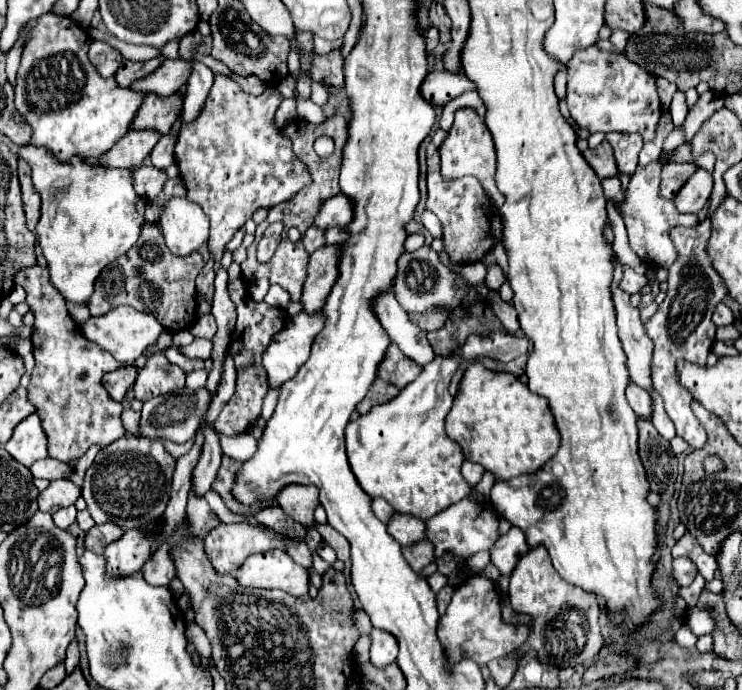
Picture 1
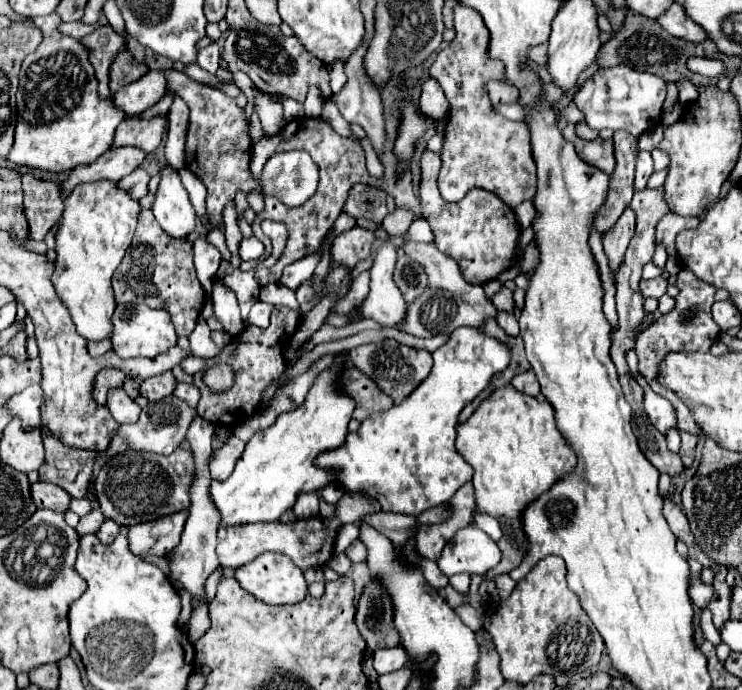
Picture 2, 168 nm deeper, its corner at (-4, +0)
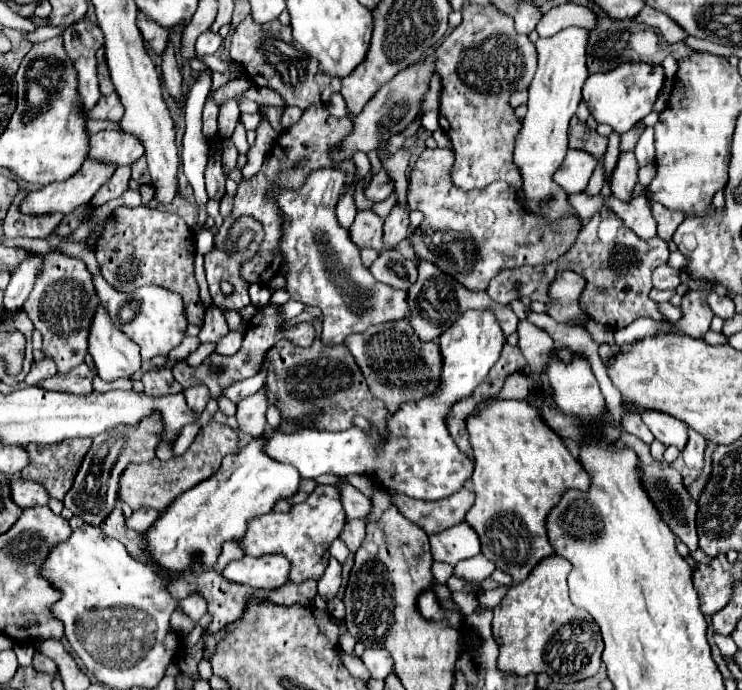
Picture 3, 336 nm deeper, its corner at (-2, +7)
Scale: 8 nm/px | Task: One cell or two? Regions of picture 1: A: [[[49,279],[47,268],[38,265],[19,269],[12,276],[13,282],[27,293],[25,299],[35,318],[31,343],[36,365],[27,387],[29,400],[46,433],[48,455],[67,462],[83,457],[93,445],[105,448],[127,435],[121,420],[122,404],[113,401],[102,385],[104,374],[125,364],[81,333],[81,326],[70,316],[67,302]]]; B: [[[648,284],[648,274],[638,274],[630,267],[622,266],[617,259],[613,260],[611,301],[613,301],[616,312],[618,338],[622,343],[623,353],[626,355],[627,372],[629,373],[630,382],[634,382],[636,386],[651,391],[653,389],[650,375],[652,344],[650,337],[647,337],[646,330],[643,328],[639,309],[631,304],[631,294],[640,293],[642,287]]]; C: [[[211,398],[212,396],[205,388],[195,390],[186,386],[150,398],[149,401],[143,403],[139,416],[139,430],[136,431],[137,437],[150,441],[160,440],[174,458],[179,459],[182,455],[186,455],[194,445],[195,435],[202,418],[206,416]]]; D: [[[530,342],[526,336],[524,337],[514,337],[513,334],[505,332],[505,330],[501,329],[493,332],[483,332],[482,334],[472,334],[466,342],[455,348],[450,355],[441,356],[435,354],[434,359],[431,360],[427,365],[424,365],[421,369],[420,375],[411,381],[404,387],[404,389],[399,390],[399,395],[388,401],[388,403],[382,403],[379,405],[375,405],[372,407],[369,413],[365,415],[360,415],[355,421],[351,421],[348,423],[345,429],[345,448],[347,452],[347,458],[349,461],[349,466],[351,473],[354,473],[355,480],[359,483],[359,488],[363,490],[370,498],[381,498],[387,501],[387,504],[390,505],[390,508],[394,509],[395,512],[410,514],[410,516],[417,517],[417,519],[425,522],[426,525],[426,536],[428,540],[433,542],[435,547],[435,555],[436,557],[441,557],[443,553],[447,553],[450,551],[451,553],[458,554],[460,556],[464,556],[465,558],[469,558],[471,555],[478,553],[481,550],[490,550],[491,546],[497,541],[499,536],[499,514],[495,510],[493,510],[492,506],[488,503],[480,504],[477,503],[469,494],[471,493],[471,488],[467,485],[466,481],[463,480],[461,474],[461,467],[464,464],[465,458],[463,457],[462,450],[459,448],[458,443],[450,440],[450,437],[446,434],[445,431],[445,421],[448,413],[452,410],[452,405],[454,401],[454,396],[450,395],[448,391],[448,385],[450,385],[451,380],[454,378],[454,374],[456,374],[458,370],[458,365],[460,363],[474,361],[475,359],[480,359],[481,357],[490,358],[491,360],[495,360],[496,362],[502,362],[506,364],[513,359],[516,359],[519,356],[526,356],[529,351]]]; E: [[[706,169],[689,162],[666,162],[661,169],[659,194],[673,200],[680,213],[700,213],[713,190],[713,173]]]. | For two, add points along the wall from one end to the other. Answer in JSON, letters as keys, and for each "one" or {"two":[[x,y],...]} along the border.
{"A":"one","B":{"two":[[623,266],[620,287],[631,293]]},"C":{"two":[[193,440],[189,439],[181,443],[164,443]]},"D":{"two":[[468,496],[461,498],[456,503],[451,504],[424,521]]},"E":{"two":[[699,168],[685,180],[673,199]]}}

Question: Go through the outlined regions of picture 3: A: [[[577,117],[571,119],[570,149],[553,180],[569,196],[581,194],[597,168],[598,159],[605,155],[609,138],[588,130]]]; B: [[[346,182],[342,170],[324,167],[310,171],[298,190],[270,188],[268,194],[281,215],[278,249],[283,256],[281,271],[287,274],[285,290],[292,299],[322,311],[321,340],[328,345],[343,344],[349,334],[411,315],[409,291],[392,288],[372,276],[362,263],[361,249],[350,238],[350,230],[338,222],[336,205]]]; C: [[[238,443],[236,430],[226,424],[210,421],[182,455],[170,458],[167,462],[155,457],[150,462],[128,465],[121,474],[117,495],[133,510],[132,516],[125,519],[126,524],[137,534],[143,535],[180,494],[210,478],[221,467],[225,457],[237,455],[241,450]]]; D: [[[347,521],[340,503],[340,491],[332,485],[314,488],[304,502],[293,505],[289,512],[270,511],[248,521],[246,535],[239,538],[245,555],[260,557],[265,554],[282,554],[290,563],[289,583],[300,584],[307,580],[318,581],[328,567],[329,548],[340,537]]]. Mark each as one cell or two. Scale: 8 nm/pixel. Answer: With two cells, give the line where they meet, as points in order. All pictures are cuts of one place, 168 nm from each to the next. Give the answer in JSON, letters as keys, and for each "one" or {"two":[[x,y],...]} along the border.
{"A":{"two":[[570,149],[579,148],[597,159]]},"B":"one","C":{"two":[[133,510],[148,506],[161,512]]},"D":"one"}

